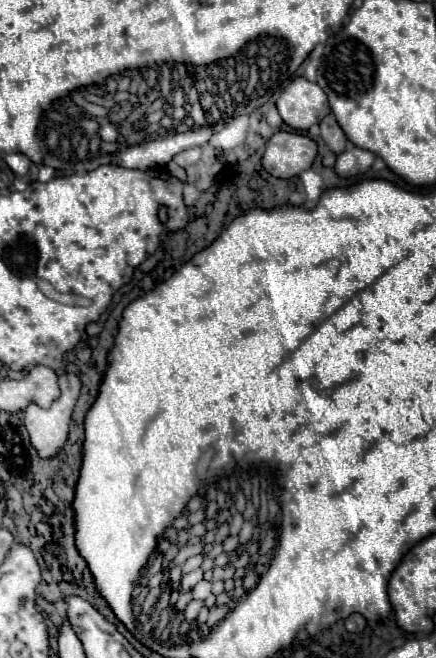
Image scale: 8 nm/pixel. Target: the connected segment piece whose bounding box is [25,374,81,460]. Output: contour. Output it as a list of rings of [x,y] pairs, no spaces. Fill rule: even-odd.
[[[75,374],[59,376],[61,398],[51,404],[49,410],[43,410],[35,404],[25,410],[25,428],[29,432],[31,444],[43,460],[59,456],[59,448],[67,444],[67,432],[71,424],[71,412],[77,406],[81,394],[81,382]]]

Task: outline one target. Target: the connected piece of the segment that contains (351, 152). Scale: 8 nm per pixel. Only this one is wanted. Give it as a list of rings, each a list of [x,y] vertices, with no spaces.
[[[353,146],[353,148],[345,150],[341,156],[337,156],[335,172],[341,178],[359,178],[361,174],[365,174],[371,168],[373,160],[375,160],[373,152]]]

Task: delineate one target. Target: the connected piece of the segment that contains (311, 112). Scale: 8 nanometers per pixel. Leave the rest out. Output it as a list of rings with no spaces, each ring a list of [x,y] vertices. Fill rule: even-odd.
[[[295,78],[281,92],[277,110],[287,126],[301,132],[309,130],[313,124],[319,124],[323,116],[331,112],[325,92],[305,78]]]

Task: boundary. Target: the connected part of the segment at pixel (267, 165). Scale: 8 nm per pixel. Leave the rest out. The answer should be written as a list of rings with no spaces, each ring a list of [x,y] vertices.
[[[275,132],[267,140],[263,154],[263,168],[275,178],[293,178],[303,170],[309,170],[317,156],[317,144],[293,132]]]

